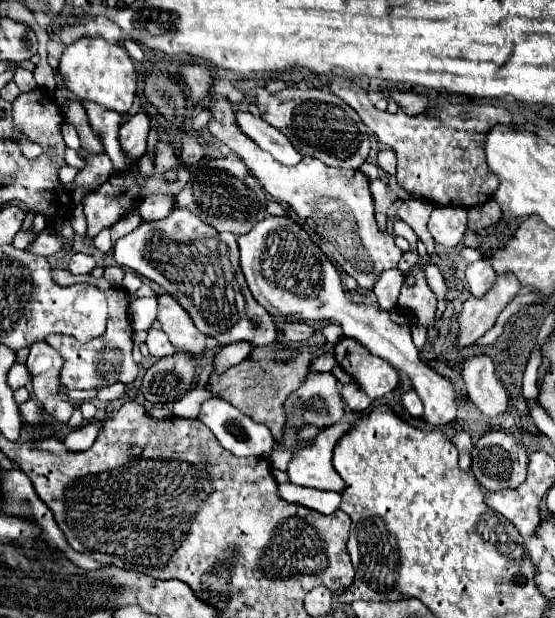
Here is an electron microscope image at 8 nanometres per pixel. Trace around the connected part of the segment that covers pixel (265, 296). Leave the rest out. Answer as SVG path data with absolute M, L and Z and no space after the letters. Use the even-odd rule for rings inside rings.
M266 215L250 233L238 237L240 267L254 299L270 313L280 317L302 315L302 321L328 321L336 319L346 337L362 343L372 355L386 359L398 371L404 371L414 383L416 393L424 403L424 419L430 425L448 425L458 415L458 393L454 383L436 373L432 367L420 361L418 349L412 343L410 327L398 325L390 319L390 313L380 307L356 307L342 289L338 269L310 239L310 235L290 217Z

